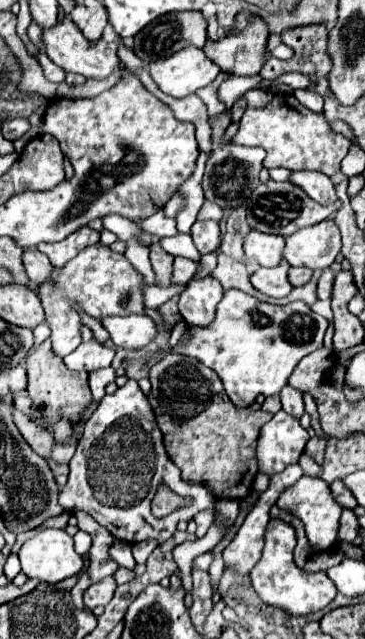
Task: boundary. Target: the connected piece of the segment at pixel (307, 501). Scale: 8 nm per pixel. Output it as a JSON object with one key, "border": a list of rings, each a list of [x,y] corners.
{"border":[[[303,475],[295,485],[285,489],[285,493],[277,499],[279,507],[285,507],[293,511],[301,521],[305,523],[307,537],[311,545],[317,545],[317,549],[329,549],[333,541],[337,541],[337,531],[339,531],[339,517],[343,507],[333,499],[329,485],[321,477],[307,477]]]}

